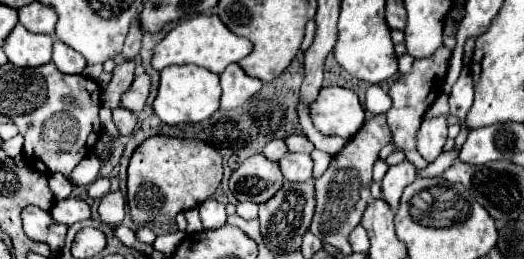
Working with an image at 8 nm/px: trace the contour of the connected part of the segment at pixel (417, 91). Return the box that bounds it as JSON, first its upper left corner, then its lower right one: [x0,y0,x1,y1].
[386,47,452,169]

